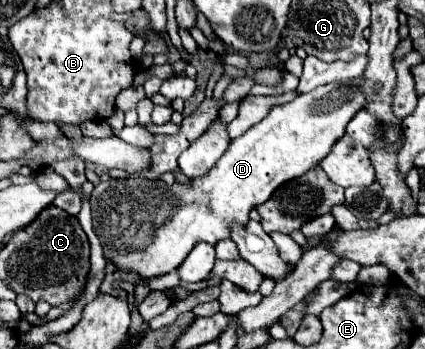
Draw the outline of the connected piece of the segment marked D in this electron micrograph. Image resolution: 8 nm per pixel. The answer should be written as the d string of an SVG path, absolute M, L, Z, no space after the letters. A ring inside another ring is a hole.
M362 77L348 79L348 81L334 81L316 87L310 93L298 95L294 101L276 105L270 113L250 127L244 135L232 139L226 153L218 159L216 167L212 167L206 175L198 179L190 179L190 183L174 183L166 187L162 181L142 179L142 177L128 177L128 179L110 179L102 181L94 187L90 197L92 217L94 217L94 233L98 235L106 261L112 261L118 271L130 271L150 281L154 277L166 275L180 267L180 263L188 257L196 243L204 241L216 245L222 239L230 239L230 229L234 225L246 225L248 213L270 199L270 195L286 181L298 179L308 169L320 163L322 157L330 153L330 147L344 135L348 121L360 111L366 103L364 89L366 81Z

